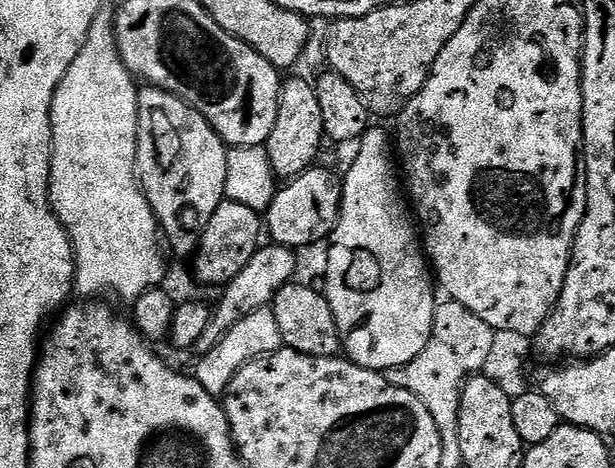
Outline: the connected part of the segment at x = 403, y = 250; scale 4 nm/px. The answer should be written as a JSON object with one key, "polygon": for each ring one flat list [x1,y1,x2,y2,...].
{"polygon":[[371,126,357,148,358,153,342,180,340,218,328,238,330,249,326,252,324,295,332,306,332,314,342,335,345,355,353,364,385,374,389,368,399,368,412,362,412,358,416,358,416,354,420,354,420,350,428,346,434,325,436,284,428,267,428,257,415,217,408,207,408,200,400,183,391,133,389,136,384,129]]}

